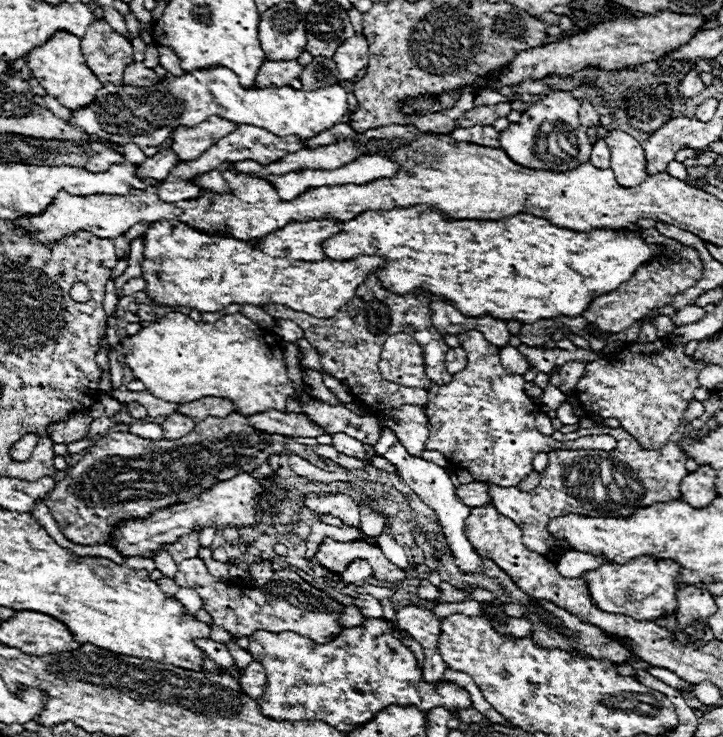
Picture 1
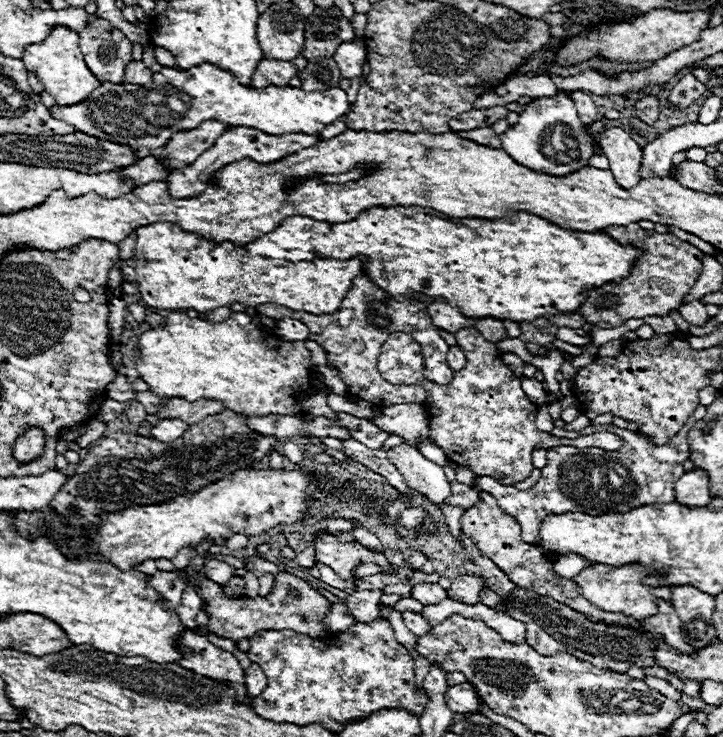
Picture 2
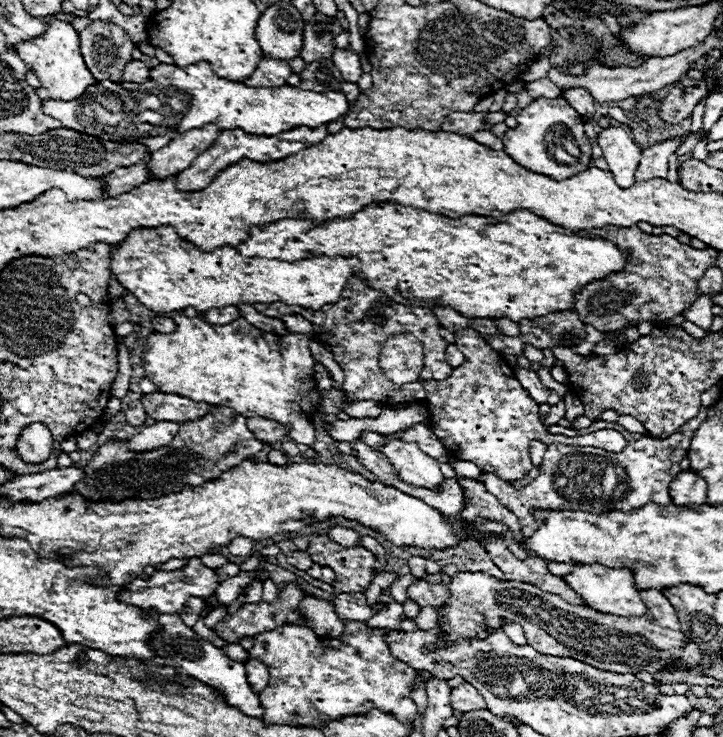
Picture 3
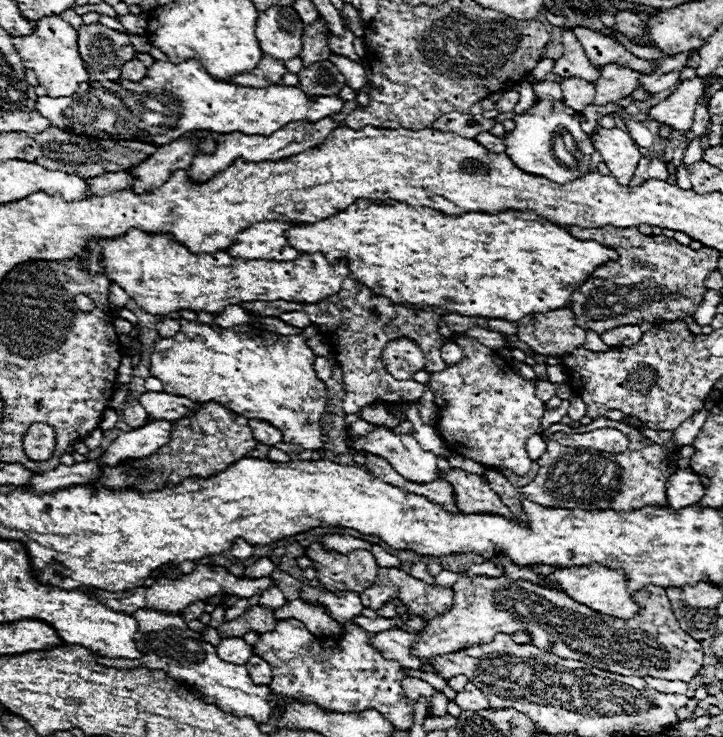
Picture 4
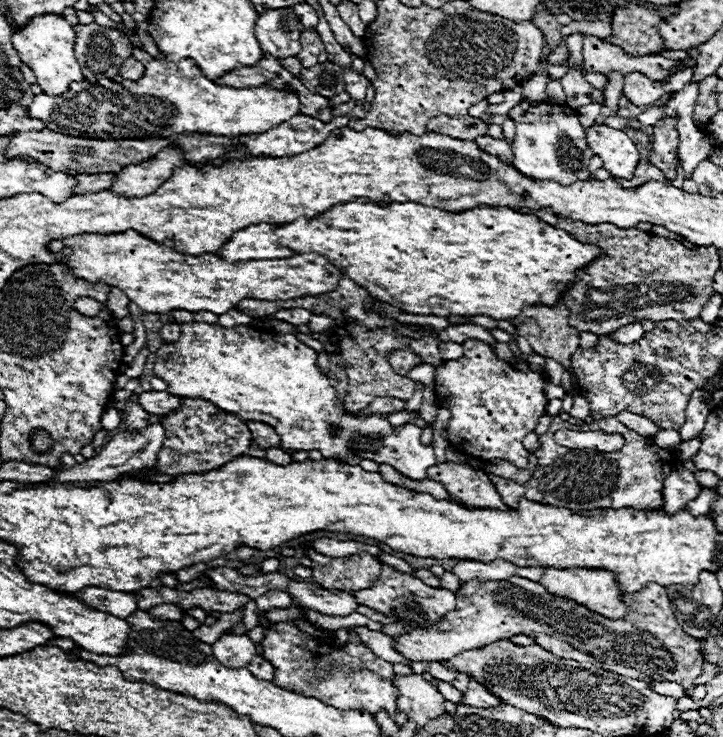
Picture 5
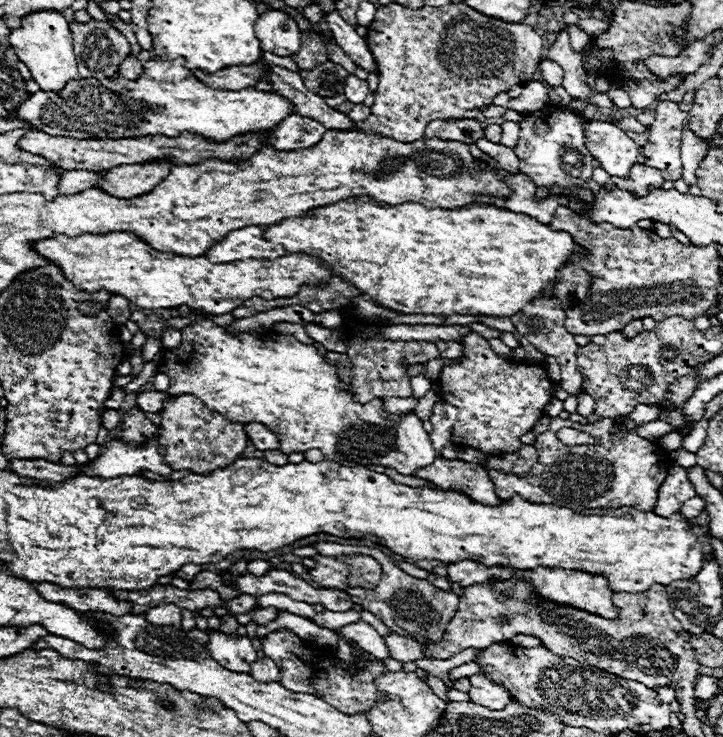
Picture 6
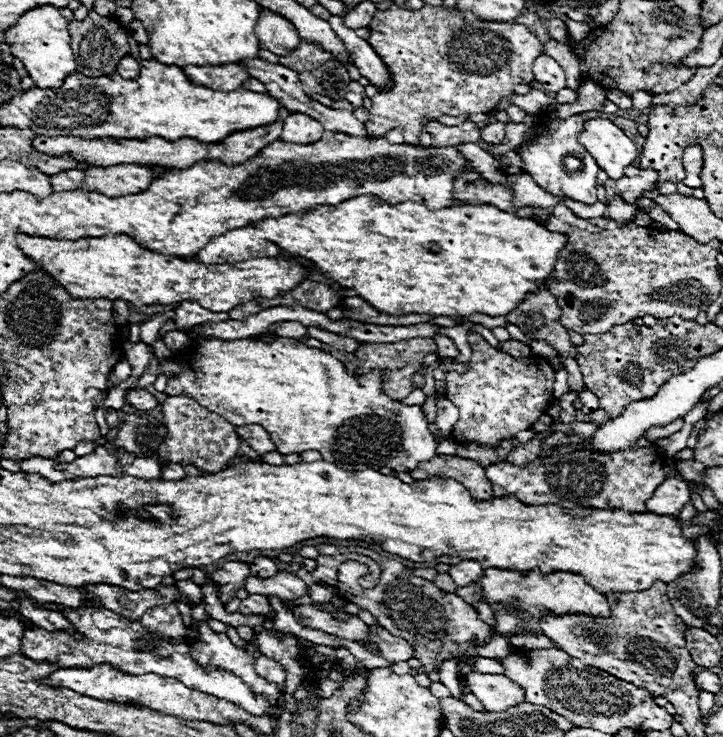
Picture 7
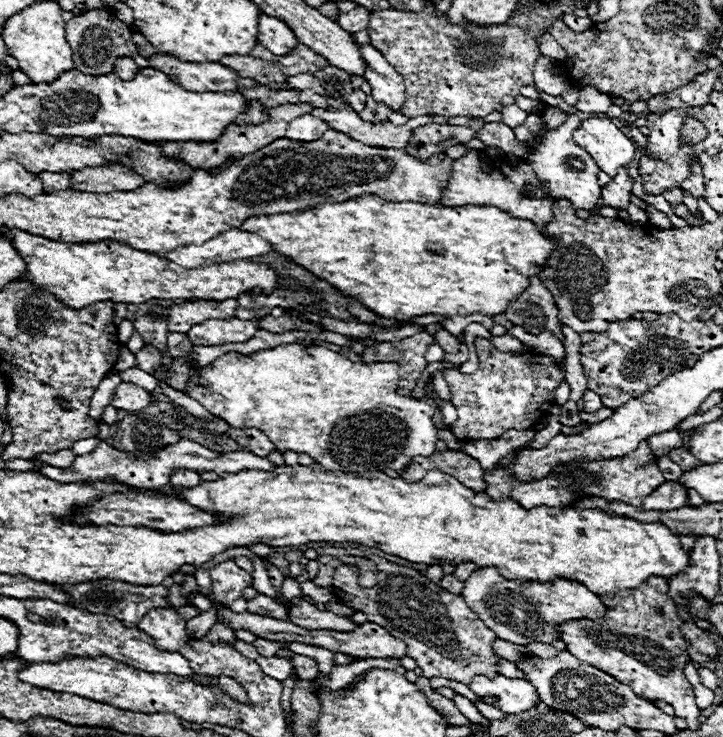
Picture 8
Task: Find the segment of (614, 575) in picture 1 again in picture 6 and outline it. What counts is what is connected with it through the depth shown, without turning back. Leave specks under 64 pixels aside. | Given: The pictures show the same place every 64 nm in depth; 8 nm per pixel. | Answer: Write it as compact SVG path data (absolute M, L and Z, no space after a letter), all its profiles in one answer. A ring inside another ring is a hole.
M534 568L534 570L526 570L526 572L516 570L514 578L534 584L534 590L538 592L538 596L542 596L546 600L554 600L554 604L570 604L572 608L582 608L582 610L602 616L602 618L618 616L618 608L612 604L612 590L606 586L606 578L602 578L602 576L594 578L586 572L562 570L562 568Z

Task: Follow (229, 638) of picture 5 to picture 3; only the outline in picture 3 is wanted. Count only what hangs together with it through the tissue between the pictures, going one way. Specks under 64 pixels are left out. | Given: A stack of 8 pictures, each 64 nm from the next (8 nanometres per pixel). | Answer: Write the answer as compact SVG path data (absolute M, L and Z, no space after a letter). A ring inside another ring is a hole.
M230 642L230 648L222 648L222 652L226 652L226 656L230 656L232 660L242 660L242 662L246 662L250 656L248 650L240 646L240 642Z

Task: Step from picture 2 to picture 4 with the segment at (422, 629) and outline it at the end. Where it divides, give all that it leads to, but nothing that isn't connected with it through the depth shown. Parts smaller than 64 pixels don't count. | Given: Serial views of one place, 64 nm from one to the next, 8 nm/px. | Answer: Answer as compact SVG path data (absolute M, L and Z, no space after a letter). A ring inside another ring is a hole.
M396 615L394 618L382 618L382 616L378 616L378 618L366 618L366 616L356 616L350 622L358 624L360 628L364 628L368 632L382 632L382 630L389 630L394 628L394 626L402 626L404 624L400 615Z

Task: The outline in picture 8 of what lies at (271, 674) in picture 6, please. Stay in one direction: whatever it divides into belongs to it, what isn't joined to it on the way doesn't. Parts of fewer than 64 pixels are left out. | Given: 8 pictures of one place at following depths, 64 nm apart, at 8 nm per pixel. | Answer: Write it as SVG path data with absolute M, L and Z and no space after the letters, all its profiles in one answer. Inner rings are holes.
M260 656L256 662L260 664L264 674L268 674L268 676L280 680L280 682L294 670L294 660L286 658L286 656L284 658L264 658L264 656Z

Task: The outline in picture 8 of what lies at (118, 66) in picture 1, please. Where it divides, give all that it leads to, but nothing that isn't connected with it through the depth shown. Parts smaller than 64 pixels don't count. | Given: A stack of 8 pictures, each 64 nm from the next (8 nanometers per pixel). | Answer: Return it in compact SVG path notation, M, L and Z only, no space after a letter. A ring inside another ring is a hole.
M88 10L66 22L66 38L72 48L76 70L86 74L110 74L114 62L122 56L134 58L138 54L136 44L132 42L132 30L128 24L118 20L112 10Z

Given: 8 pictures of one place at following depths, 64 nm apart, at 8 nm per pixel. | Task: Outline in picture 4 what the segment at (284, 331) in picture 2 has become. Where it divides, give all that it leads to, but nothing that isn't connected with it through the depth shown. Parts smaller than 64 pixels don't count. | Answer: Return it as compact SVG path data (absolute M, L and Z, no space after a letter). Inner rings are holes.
M284 312L278 318L290 326L298 326L298 328L306 328L310 324L310 318L306 312Z

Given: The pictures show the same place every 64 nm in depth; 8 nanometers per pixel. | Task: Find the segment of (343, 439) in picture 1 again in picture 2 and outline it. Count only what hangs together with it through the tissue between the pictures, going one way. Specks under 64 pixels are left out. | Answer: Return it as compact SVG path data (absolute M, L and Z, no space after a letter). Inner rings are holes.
M354 438L342 440L342 444L344 444L346 456L350 456L352 460L364 464L368 470L372 470L372 472L384 476L384 478L386 478L396 490L400 490L402 494L406 494L406 496L412 496L412 494L422 496L420 492L414 492L414 490L410 490L410 488L404 484L404 478L402 478L402 476L398 474L398 470L390 464L390 460L386 458L384 450L372 450L372 448L368 448L368 446L364 446L362 442L354 440Z

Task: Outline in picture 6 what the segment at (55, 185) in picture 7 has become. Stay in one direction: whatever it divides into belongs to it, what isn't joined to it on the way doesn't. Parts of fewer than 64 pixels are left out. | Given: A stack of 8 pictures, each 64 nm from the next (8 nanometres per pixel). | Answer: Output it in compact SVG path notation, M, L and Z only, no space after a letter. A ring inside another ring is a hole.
M62 172L62 180L58 180L60 194L78 194L82 190L94 188L98 174L94 172Z

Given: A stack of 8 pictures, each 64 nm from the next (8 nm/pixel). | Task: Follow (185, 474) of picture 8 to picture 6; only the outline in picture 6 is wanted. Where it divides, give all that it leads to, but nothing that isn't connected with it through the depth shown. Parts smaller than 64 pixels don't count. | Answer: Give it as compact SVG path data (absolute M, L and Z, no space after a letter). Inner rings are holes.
M157 439L148 440L142 448L130 448L120 440L112 440L84 474L94 478L114 478L124 474L134 476L142 468L160 476L170 476L174 472L158 454Z

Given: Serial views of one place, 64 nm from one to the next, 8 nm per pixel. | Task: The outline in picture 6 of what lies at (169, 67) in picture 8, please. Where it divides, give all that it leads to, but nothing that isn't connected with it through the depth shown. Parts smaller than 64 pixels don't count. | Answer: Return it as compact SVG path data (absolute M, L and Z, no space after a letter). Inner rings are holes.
M256 62L250 66L222 68L212 74L204 70L194 70L194 74L198 74L198 80L206 80L208 84L214 84L214 88L246 88L262 80L262 66L264 62Z

